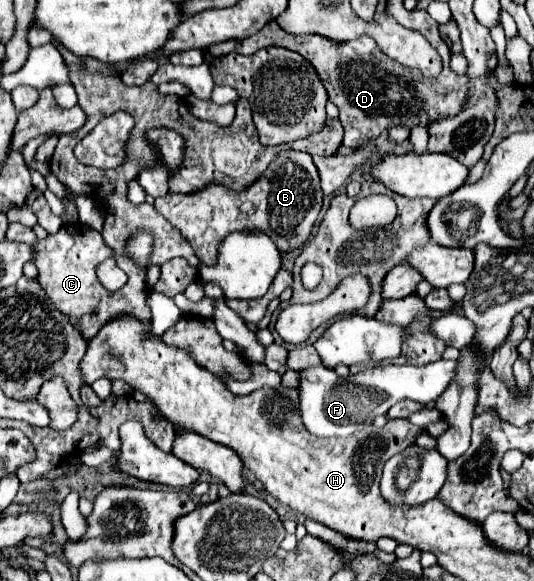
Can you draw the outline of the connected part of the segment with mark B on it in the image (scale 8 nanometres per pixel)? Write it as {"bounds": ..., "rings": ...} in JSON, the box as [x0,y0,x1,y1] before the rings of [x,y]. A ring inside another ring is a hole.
{"bounds":[153,150,323,266],"rings":[[[281,150],[277,154],[277,158],[267,166],[267,170],[249,188],[245,188],[241,192],[235,192],[235,190],[231,190],[223,184],[209,184],[203,190],[193,192],[193,194],[167,194],[163,198],[155,198],[153,206],[191,244],[191,248],[195,250],[195,256],[199,258],[199,262],[205,264],[205,266],[211,266],[217,260],[219,240],[223,240],[223,236],[227,236],[229,232],[239,232],[239,230],[265,232],[267,236],[273,238],[273,242],[277,244],[281,254],[301,248],[307,242],[307,238],[311,236],[313,224],[319,218],[321,206],[323,206],[323,190],[319,186],[317,168],[315,168],[309,154],[295,152],[295,150]]]}

